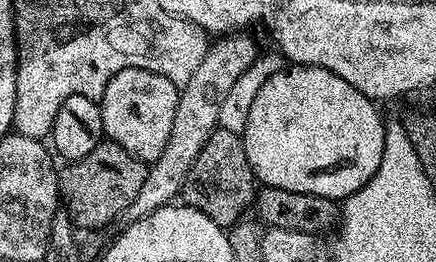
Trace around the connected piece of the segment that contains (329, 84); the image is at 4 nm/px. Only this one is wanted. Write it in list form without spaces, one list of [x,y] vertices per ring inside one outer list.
[[[287,65],[281,72],[282,78],[295,79],[295,83],[291,83],[287,87],[287,91],[278,91],[275,86],[281,81],[279,75],[269,77],[265,85],[258,90],[257,97],[253,100],[253,107],[249,111],[248,123],[241,134],[243,144],[245,145],[245,157],[247,158],[247,166],[250,174],[255,175],[258,181],[265,187],[276,187],[277,189],[289,189],[293,193],[309,193],[317,197],[325,197],[326,199],[334,199],[342,201],[348,199],[353,193],[357,193],[357,189],[361,189],[369,181],[369,177],[373,177],[373,173],[377,173],[377,165],[381,165],[381,153],[385,149],[385,119],[379,116],[376,104],[369,97],[365,97],[365,93],[361,93],[357,89],[353,89],[353,85],[349,85],[347,81],[341,81],[341,77],[337,77],[337,73],[329,73],[329,69],[324,67],[304,67],[302,65]]]

